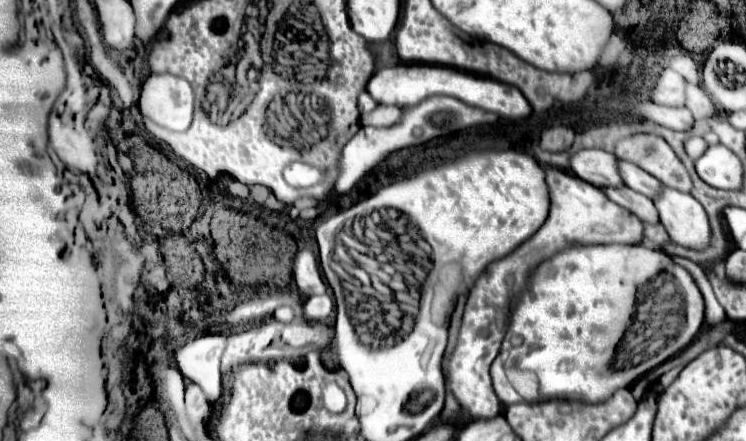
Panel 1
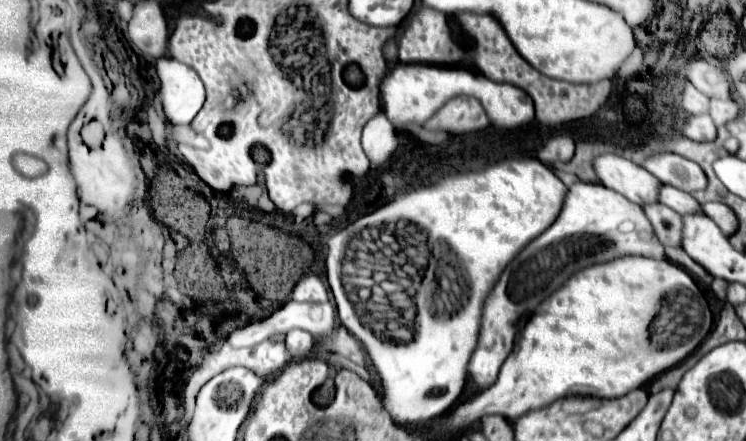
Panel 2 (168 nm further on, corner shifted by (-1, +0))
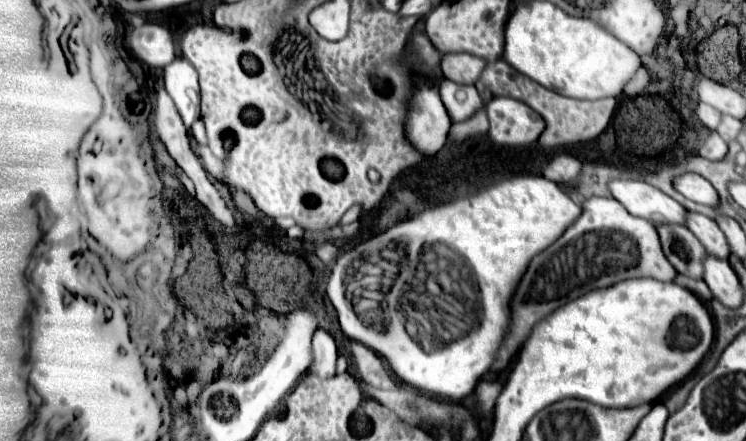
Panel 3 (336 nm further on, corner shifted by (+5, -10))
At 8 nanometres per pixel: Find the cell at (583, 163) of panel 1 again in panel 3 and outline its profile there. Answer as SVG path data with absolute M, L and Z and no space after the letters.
M613 179L607 183L611 195L635 215L659 223L685 223L685 207L649 183L633 179Z

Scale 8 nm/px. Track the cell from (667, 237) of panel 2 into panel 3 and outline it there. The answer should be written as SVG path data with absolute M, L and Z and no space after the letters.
M657 225L657 235L669 263L677 271L701 279L705 249L695 235L685 225Z

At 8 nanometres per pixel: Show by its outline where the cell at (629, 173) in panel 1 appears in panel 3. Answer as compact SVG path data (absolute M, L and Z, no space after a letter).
M687 211L687 219L685 219L685 225L687 229L701 241L701 245L717 255L717 257L723 257L727 259L729 257L729 247L727 247L727 239L725 235L721 233L721 229L717 227L717 223L701 213L693 213L693 211Z

